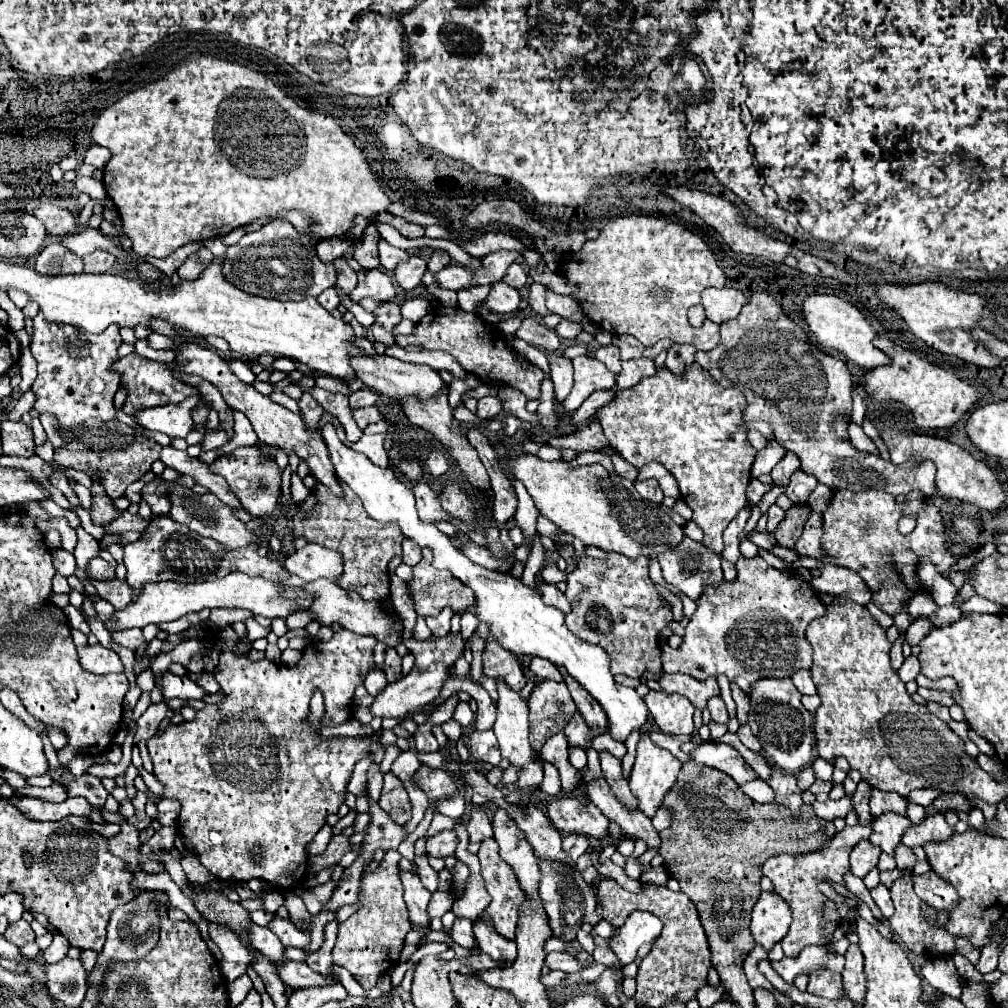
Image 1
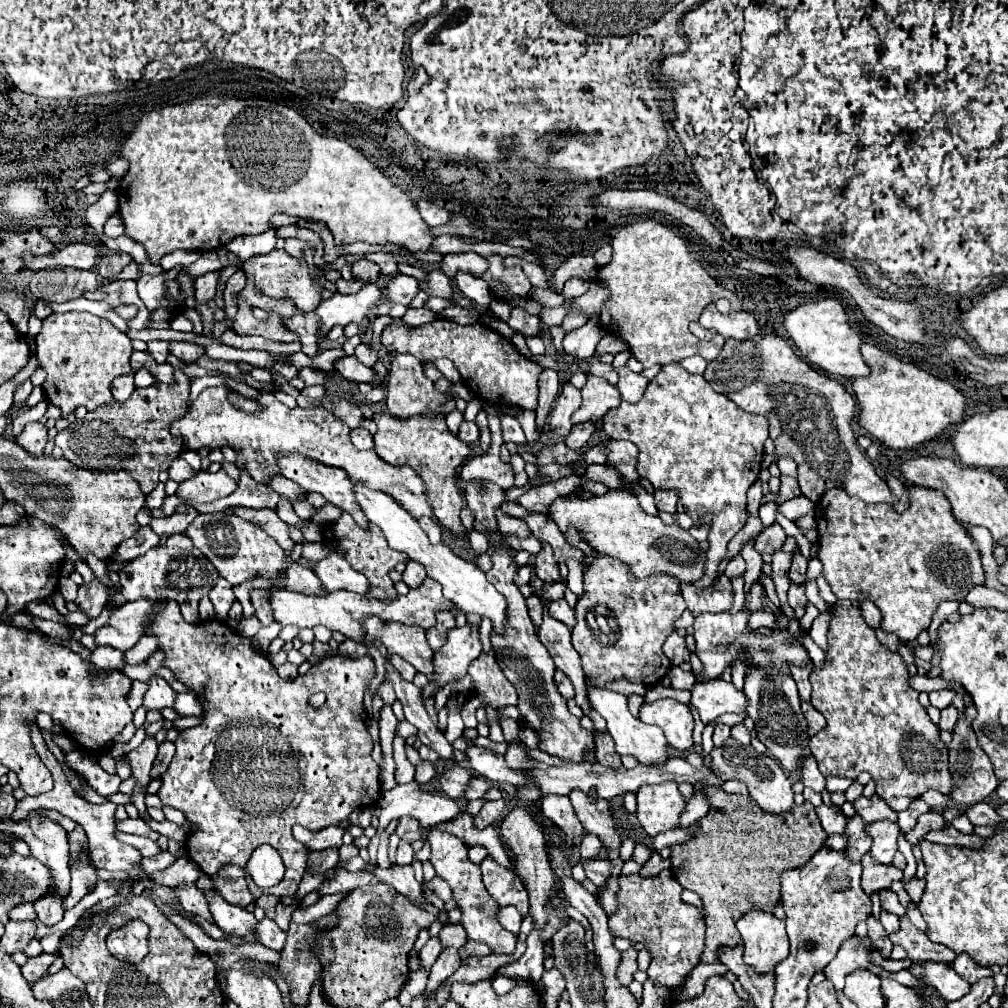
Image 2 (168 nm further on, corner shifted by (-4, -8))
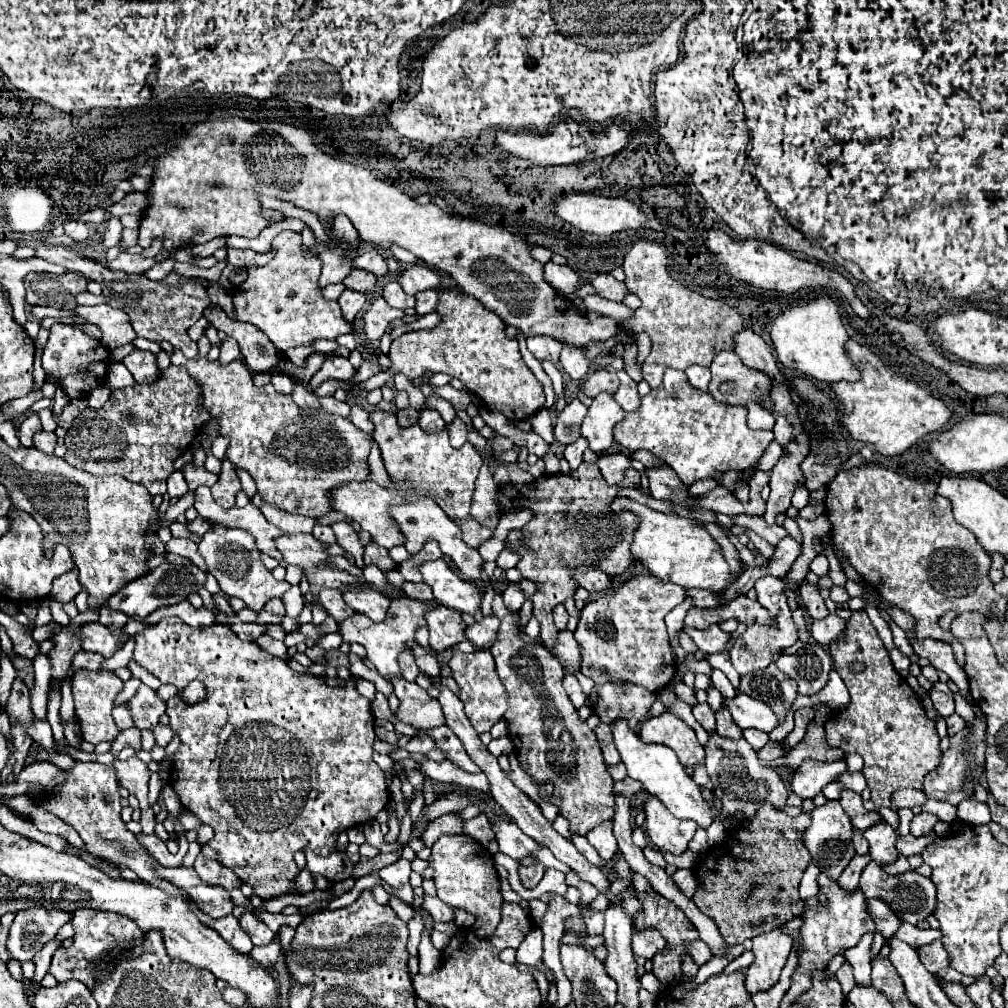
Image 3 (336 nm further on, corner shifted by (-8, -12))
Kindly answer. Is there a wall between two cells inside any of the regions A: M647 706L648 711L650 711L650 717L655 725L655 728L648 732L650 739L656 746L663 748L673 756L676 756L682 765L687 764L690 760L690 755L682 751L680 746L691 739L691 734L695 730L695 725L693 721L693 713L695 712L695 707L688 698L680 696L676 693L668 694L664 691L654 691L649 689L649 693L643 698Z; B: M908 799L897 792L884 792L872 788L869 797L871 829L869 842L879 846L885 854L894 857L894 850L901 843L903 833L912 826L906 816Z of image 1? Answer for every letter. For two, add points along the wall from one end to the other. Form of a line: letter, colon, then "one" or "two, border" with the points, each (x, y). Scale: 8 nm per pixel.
A: two, border (655, 727), (657, 726), (665, 733), (687, 733), (689, 735)
B: two, border (905, 815), (887, 810), (872, 817)

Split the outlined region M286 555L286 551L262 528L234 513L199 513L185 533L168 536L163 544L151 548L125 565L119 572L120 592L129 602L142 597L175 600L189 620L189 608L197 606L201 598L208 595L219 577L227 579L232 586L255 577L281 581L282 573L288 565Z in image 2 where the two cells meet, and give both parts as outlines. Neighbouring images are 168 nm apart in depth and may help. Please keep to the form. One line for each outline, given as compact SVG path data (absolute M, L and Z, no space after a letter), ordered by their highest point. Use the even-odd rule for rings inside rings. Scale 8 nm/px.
M227 511L214 514L199 513L184 534L193 541L195 548L213 563L220 577L227 579L232 586L243 584L255 577L272 579L274 582L281 581L282 573L288 565L285 561L286 551L283 551L271 536L262 528L234 513Z
M181 533L168 536L163 544L159 544L134 560L119 572L121 594L124 599L134 602L142 597L151 600L166 599L175 600L181 606L185 618L189 620L189 608L197 606L204 596L207 596L211 588L215 586L220 577L213 563L195 548L193 541L186 534Z

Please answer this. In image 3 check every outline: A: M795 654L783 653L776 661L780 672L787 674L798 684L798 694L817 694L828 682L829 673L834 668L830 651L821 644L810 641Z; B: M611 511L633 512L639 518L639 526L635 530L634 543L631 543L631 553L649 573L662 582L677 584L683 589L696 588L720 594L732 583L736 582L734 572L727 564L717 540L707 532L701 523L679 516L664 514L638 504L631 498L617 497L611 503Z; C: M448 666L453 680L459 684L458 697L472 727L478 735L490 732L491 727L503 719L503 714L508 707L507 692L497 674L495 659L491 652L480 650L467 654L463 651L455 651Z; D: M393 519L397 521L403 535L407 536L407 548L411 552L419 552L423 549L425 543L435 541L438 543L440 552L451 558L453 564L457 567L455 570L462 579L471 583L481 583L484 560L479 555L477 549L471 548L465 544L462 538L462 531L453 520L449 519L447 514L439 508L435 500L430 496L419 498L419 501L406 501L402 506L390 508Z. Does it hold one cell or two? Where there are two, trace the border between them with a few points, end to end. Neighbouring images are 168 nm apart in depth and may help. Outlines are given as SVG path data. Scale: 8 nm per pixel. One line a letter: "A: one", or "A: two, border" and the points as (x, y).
A: one
B: one
C: one
D: one

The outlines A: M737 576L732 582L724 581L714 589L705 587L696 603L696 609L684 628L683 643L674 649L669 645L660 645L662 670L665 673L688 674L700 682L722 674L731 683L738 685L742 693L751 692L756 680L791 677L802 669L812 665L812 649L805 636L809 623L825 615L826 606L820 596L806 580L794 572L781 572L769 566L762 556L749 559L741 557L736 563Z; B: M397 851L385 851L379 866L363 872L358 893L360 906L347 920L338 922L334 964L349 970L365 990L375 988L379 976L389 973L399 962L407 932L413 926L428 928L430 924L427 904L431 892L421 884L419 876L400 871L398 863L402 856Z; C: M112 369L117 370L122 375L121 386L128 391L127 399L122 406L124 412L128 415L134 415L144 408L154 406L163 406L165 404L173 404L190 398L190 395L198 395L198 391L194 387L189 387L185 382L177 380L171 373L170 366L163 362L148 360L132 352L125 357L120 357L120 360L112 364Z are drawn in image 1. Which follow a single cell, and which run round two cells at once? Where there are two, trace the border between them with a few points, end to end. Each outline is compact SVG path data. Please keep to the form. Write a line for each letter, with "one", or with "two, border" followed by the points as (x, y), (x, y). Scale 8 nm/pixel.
A: one
B: two, border (400, 871), (398, 875), (402, 883), (403, 898), (410, 922), (413, 925)
C: one

